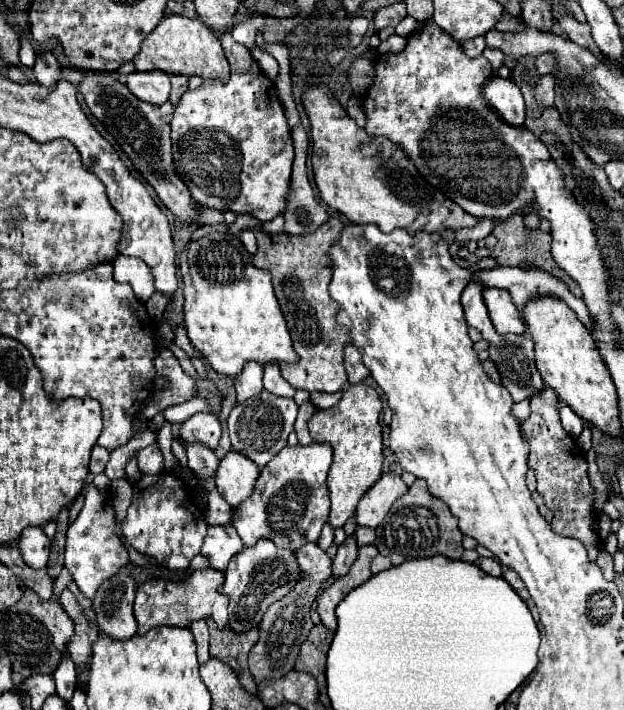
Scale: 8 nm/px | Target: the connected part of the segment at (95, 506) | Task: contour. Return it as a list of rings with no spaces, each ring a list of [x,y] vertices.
[[[93,484],[87,486],[85,504],[75,518],[75,522],[67,530],[67,544],[65,544],[65,566],[71,572],[79,590],[93,600],[97,588],[103,580],[113,576],[121,566],[129,562],[129,554],[121,540],[115,534],[115,512],[111,508],[111,494],[97,490]]]

